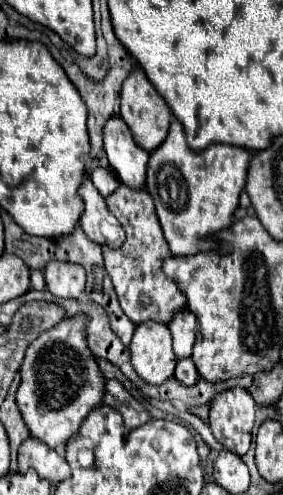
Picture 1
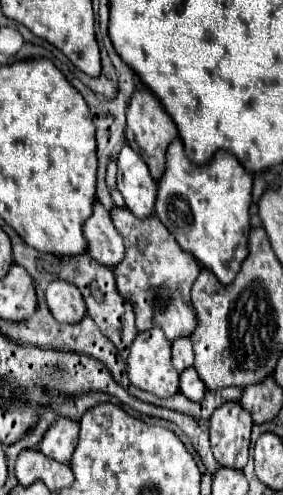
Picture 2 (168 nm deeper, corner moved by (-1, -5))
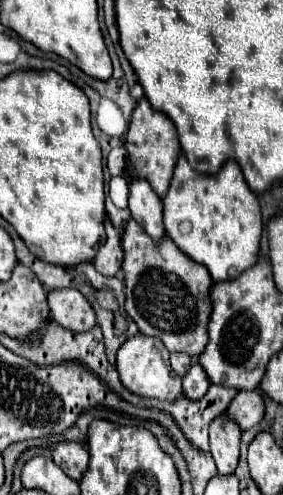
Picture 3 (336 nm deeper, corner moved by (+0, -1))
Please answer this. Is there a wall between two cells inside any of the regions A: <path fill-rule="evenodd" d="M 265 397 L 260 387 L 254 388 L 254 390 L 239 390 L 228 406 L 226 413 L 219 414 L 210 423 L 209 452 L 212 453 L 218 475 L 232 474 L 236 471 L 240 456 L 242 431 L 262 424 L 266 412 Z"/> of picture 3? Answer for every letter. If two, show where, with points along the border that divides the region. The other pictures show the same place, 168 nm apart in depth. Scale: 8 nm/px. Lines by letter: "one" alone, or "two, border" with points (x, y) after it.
A: two, border (224, 413), (231, 417), (242, 430)

